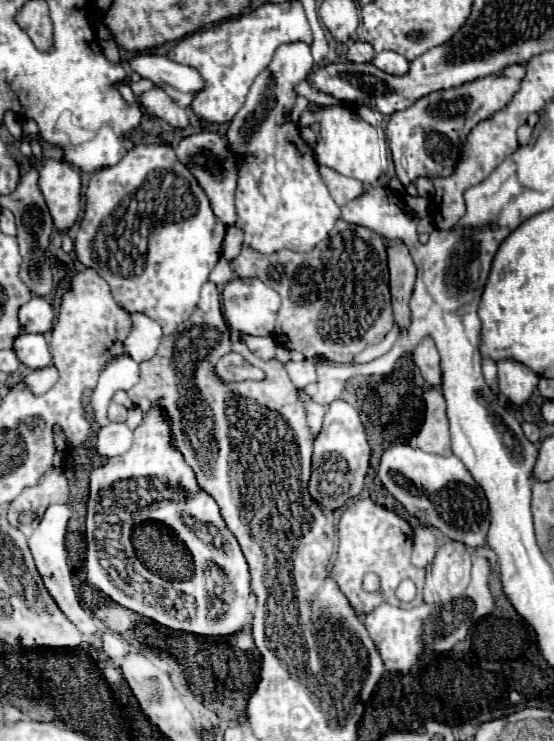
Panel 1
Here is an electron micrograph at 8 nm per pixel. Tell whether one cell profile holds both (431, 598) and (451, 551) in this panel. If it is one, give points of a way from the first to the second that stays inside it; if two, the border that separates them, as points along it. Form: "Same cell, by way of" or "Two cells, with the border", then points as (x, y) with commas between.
Same cell, by way of (443, 555)

